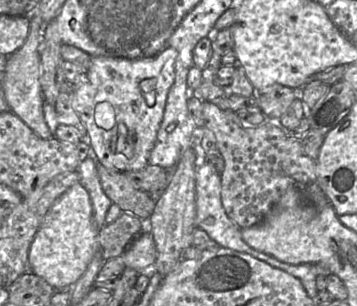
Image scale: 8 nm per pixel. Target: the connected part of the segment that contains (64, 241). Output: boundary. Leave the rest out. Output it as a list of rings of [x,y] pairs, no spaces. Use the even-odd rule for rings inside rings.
[[[79,182],[66,190],[45,214],[28,254],[29,270],[43,278],[55,290],[71,288],[86,271],[92,258],[99,252],[99,229],[93,221],[93,208],[87,190]]]

